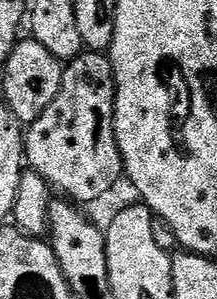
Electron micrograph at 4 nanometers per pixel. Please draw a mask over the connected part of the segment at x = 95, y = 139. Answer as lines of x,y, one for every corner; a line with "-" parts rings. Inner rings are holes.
84,50
77,58
66,61
57,98
53,98
45,114
26,129
25,160
30,171
41,174
56,193
79,206
101,199
118,182
119,176
121,180
124,175
123,159
115,133
115,71
110,55

